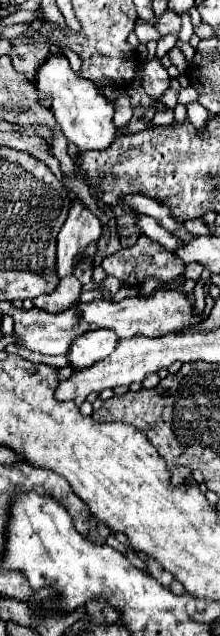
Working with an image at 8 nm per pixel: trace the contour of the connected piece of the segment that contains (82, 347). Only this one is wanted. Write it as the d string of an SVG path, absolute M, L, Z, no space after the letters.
M111 329L89 331L85 335L79 335L71 343L67 357L75 369L85 369L101 361L103 357L109 357L115 351L115 345L117 345L117 335Z

